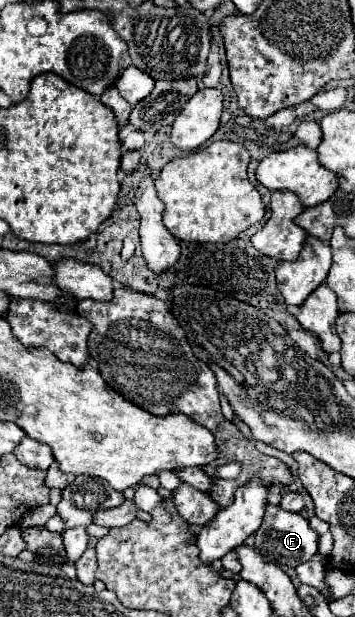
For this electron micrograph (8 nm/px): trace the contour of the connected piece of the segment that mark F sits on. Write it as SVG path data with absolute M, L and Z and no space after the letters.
M269 504L269 508L265 510L263 524L255 532L255 548L265 560L295 568L297 564L307 562L317 552L317 532L309 528L309 522L301 514Z

